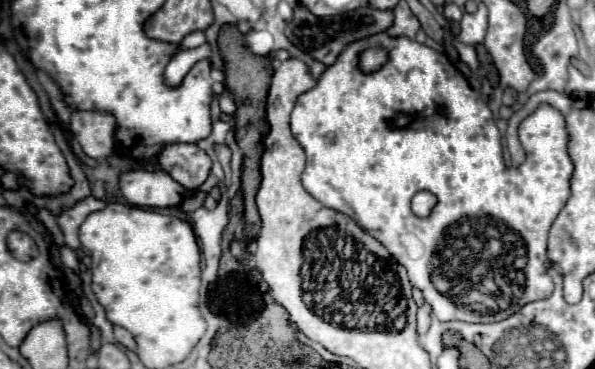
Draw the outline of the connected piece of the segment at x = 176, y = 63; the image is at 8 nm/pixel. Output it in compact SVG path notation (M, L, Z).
M204 43L204 45L196 47L196 49L190 49L188 53L176 53L176 55L170 59L168 67L166 67L166 73L164 73L166 83L168 83L168 85L178 85L178 83L182 81L182 75L186 75L186 71L190 71L190 67L192 67L196 61L210 57L210 53L212 53L210 43Z

